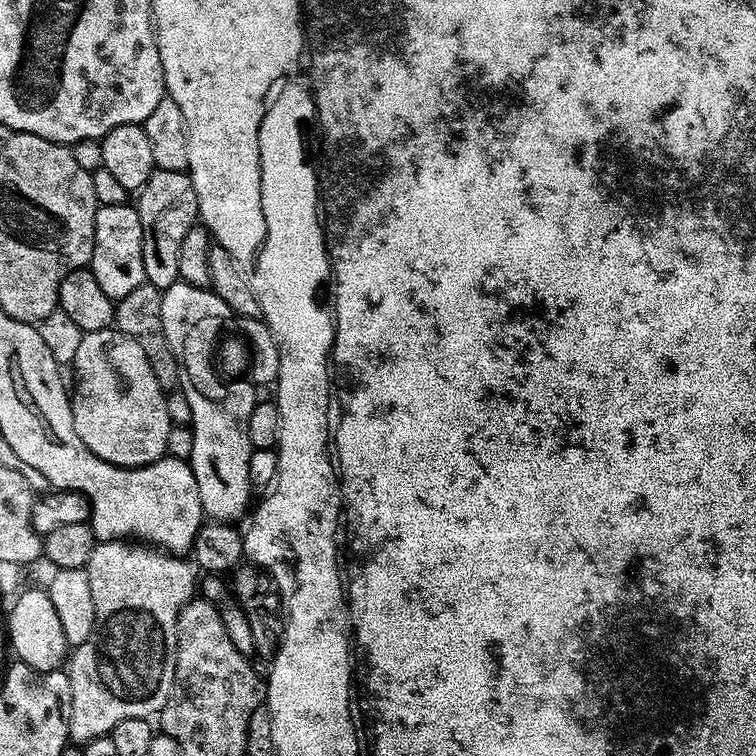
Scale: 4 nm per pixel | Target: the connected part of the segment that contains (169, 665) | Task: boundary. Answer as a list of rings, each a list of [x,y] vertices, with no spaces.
[[[106,540],[97,543],[96,548],[90,554],[87,562],[88,573],[90,574],[90,595],[94,598],[94,630],[82,646],[78,646],[70,656],[66,664],[66,671],[70,678],[70,694],[72,705],[70,706],[70,722],[68,723],[68,738],[73,745],[83,746],[99,736],[106,736],[112,733],[114,726],[126,718],[152,718],[164,707],[164,703],[170,698],[174,686],[174,674],[176,673],[176,635],[178,634],[178,618],[180,611],[185,604],[193,599],[196,588],[197,569],[191,559],[180,554],[165,552],[156,546],[149,546],[143,542],[129,542],[128,540]]]

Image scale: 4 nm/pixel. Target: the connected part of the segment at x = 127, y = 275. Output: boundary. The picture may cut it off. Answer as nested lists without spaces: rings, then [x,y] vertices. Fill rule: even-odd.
[[[131,203],[118,206],[99,205],[94,218],[94,250],[90,270],[98,278],[98,286],[106,290],[113,302],[122,299],[130,290],[145,283],[142,266],[142,222]]]

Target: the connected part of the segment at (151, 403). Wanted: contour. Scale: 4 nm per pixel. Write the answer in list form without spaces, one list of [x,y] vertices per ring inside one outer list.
[[[115,327],[103,328],[97,332],[85,332],[79,343],[78,352],[74,355],[71,367],[76,368],[76,392],[71,393],[72,413],[74,414],[74,430],[78,434],[78,438],[82,438],[82,442],[86,442],[86,446],[90,450],[94,450],[94,454],[98,454],[98,458],[102,458],[111,464],[117,464],[123,468],[141,468],[143,464],[149,464],[155,460],[159,460],[161,456],[168,451],[166,446],[166,438],[170,434],[170,430],[174,427],[172,419],[168,416],[168,401],[164,389],[158,386],[158,378],[154,378],[154,370],[150,366],[148,356],[144,352],[140,341],[132,339],[124,332],[116,331]]]

